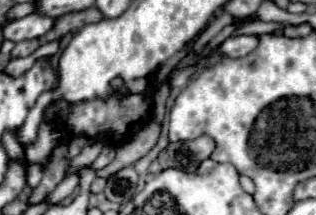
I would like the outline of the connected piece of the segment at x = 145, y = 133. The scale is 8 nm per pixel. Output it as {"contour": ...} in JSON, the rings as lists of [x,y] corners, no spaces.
{"contour":[[[149,121],[149,123],[139,131],[139,135],[131,137],[129,141],[121,143],[121,145],[115,149],[115,151],[117,151],[115,159],[113,159],[105,169],[97,171],[97,175],[107,179],[107,177],[115,175],[119,169],[129,167],[129,165],[133,165],[135,161],[139,161],[143,155],[147,155],[147,153],[155,147],[155,143],[157,143],[157,139],[159,139],[159,133],[161,133],[161,125],[159,125],[157,121]]]}

